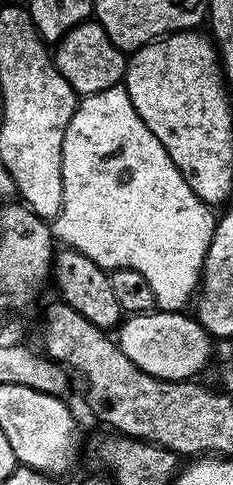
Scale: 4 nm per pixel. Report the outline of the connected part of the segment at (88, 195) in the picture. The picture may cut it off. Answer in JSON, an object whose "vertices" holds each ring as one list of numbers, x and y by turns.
{"vertices":[[125,87,80,97,63,138,63,210,51,221,51,231,64,247,79,250,79,254,106,270,139,270,155,293,157,308,179,312,188,309,188,304,190,307,199,291,201,268,215,227,213,212,187,186,183,174,163,150,163,142,147,130]]}

